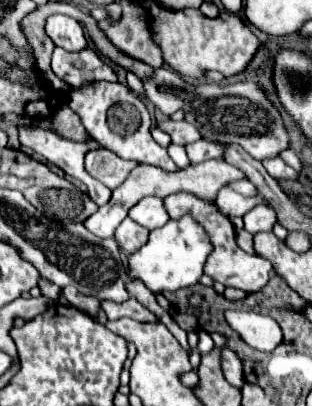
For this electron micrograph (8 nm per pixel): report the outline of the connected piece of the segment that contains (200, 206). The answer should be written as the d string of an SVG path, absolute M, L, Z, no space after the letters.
M172 194L164 200L164 208L166 208L166 212L170 214L172 220L176 220L184 214L190 214L192 218L196 218L196 222L200 222L200 226L204 226L204 230L206 230L206 234L212 242L212 254L208 254L208 260L204 264L204 274L208 274L214 282L220 282L220 284L232 286L232 288L240 288L246 294L258 292L266 286L266 282L270 280L272 264L266 258L246 254L236 244L236 232L234 232L232 222L220 212L220 208L214 202L194 198L192 194Z

